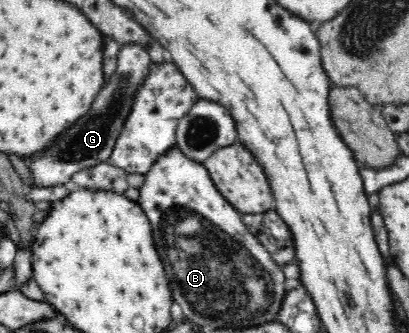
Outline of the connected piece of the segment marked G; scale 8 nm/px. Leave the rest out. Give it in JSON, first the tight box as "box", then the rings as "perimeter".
{"box":[23,44,150,188],"perimeter":[[[134,44],[123,45],[117,54],[115,72],[107,78],[109,82],[97,94],[95,104],[91,104],[87,114],[81,116],[79,122],[75,122],[73,126],[65,128],[65,132],[59,132],[57,138],[51,140],[47,148],[43,148],[43,152],[27,158],[30,181],[23,181],[23,184],[27,188],[63,186],[76,172],[108,161],[126,118],[133,108],[135,95],[149,76],[150,64],[149,53],[143,47]]]}

